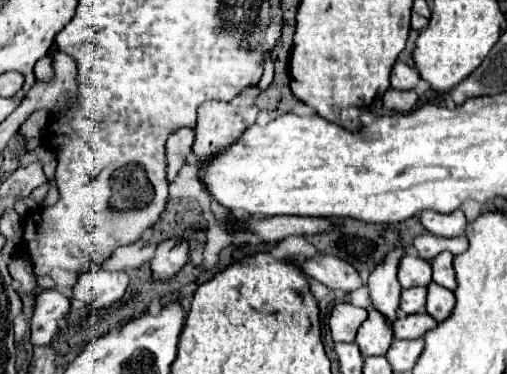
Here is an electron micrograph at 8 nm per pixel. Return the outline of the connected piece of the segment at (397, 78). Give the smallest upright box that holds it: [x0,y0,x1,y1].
[390,61,420,91]

